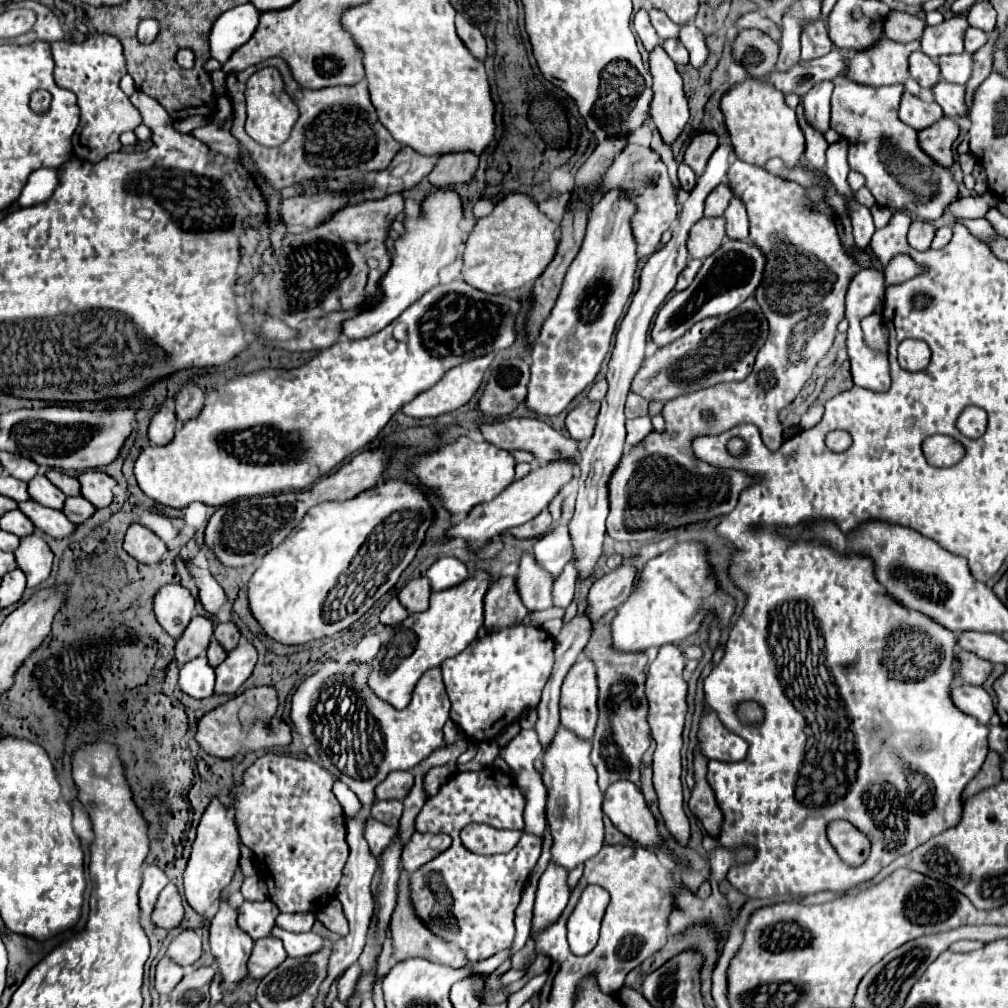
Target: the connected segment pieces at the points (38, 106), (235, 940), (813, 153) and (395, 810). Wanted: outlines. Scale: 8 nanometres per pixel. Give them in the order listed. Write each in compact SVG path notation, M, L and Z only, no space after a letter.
M39 89L33 92L30 98L30 107L38 113L42 113L44 109L48 109L51 103L51 95L46 90Z
M226 899L220 901L218 913L210 923L210 949L218 959L222 975L222 989L236 989L238 981L246 977L246 959L252 951L252 937L236 923L238 909Z
M800 101L800 105L796 107L796 113L798 113L798 123L800 123L800 127L802 127L802 131L804 131L804 137L806 137L804 157L806 157L806 161L808 161L808 167L822 171L824 165L826 165L824 153L826 153L828 143L826 143L824 135L808 123L808 119L806 119L806 115L804 115L804 105L802 105L802 101Z
M376 801L372 809L372 817L380 823L398 827L400 817L402 817L402 801Z

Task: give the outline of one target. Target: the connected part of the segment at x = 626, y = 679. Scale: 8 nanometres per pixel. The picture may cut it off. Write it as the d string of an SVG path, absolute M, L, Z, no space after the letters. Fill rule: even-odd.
M608 611L602 617L602 623L594 627L592 637L584 649L584 655L590 655L594 659L598 681L600 681L600 695L598 695L598 723L592 737L592 765L598 771L598 787L606 791L608 785L614 781L628 779L634 785L640 787L640 761L646 749L650 747L650 727L646 723L646 693L644 693L644 681L646 681L646 661L648 655L644 651L640 653L624 653L614 649L612 645L612 631L610 623L614 619L616 611Z

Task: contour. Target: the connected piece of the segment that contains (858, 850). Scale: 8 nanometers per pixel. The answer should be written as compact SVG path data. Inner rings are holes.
M832 821L828 825L828 841L850 867L858 867L868 859L868 837L848 821Z

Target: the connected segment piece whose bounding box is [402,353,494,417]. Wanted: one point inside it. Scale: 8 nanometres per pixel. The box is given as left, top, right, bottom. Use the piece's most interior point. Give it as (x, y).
(458, 386)

